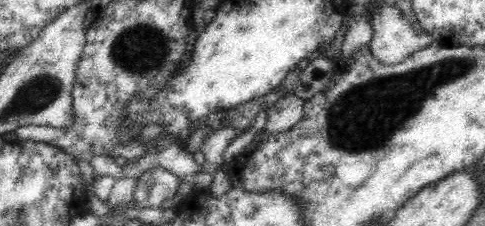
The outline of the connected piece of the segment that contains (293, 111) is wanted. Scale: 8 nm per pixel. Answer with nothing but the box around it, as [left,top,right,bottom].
[262,95,304,135]

